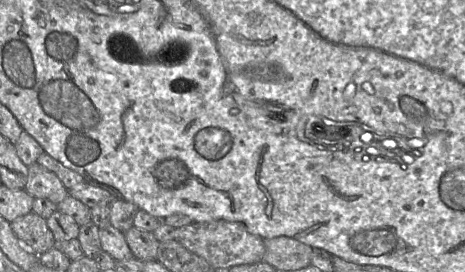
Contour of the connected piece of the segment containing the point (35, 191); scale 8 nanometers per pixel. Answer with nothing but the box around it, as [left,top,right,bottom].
[26,162,68,205]

